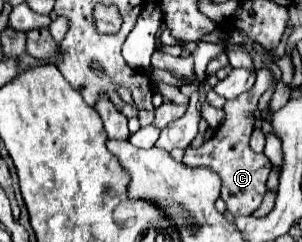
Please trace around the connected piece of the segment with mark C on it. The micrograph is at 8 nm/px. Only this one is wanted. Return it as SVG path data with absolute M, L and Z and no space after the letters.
M265 68L259 70L255 86L249 92L243 92L239 98L229 100L224 105L225 122L219 126L219 130L213 134L213 138L203 142L199 148L187 148L185 158L183 158L183 162L191 168L205 166L219 174L221 198L225 200L227 210L233 216L253 214L259 208L259 204L267 192L267 178L271 172L271 162L267 160L265 154L257 154L249 148L249 138L253 132L253 124L255 124L257 102L263 96L263 92L269 88L269 84L271 84L271 74Z

